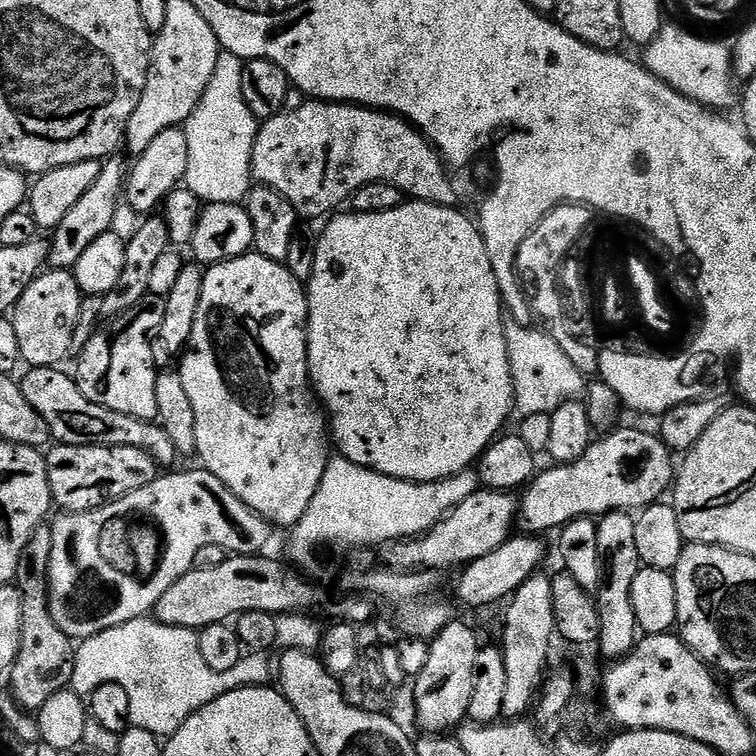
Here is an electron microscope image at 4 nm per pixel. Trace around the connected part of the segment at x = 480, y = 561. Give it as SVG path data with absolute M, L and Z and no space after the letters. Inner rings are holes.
M516 534L507 540L494 554L478 558L459 573L460 581L456 584L456 596L468 608L488 608L491 604L507 601L522 587L528 579L541 571L540 563L544 560L543 539L532 534Z

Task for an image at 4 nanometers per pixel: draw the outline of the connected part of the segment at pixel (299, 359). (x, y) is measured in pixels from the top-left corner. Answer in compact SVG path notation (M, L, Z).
M255 250L247 252L233 260L211 265L204 273L202 282L202 298L198 302L198 318L194 318L192 339L178 364L182 378L182 386L186 386L186 394L194 406L194 430L198 430L198 446L196 456L201 460L203 471L214 474L218 482L222 482L256 516L267 520L269 525L285 530L295 528L297 522L306 514L306 506L314 498L318 490L318 482L322 482L322 474L326 474L326 466L330 459L330 425L316 399L311 380L308 379L308 294L305 285L290 270L277 260L266 258Z

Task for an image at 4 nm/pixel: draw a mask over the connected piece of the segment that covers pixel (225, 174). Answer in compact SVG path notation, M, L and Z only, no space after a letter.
M221 51L214 78L206 94L198 102L194 114L182 125L186 146L190 146L190 162L186 166L184 184L204 204L239 204L253 187L252 151L258 131L256 115L242 98L242 70L245 61Z

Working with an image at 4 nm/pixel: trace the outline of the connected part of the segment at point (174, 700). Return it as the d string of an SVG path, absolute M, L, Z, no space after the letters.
M141 618L79 641L71 691L88 698L103 684L122 686L130 697L132 727L167 738L214 698L239 688L259 688L273 679L273 669L264 658L245 658L234 670L225 672L215 672L199 662L184 664L183 658L176 656L176 636L178 629L174 626L160 624L155 618Z

